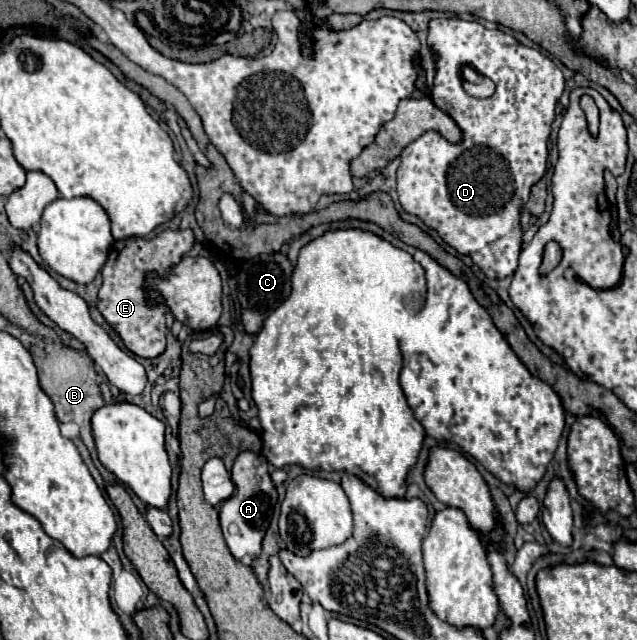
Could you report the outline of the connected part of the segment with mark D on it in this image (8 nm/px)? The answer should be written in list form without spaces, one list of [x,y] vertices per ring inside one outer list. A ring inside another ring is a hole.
[[[442,17],[442,19],[432,19],[430,21],[430,29],[428,29],[428,45],[432,47],[432,51],[438,55],[438,63],[436,63],[436,77],[434,77],[434,87],[432,87],[432,101],[438,109],[446,111],[454,121],[456,125],[462,129],[464,133],[464,141],[460,145],[456,143],[450,143],[446,141],[442,135],[438,133],[424,133],[422,137],[418,137],[414,143],[410,143],[408,147],[404,147],[400,159],[400,167],[398,167],[398,199],[400,199],[400,205],[406,213],[410,215],[416,215],[418,219],[422,219],[422,223],[434,231],[438,231],[438,235],[452,247],[456,249],[460,255],[470,255],[472,261],[486,273],[486,277],[490,279],[504,279],[508,275],[512,275],[518,267],[518,253],[520,253],[520,245],[522,245],[522,231],[520,231],[520,213],[528,201],[528,195],[530,195],[530,187],[544,175],[546,171],[546,159],[548,159],[548,149],[546,149],[546,143],[548,143],[548,137],[550,137],[550,125],[556,117],[554,113],[554,107],[556,107],[556,101],[560,99],[562,91],[564,91],[564,75],[562,71],[548,59],[544,57],[540,51],[536,49],[530,49],[530,47],[524,47],[520,45],[512,35],[500,31],[500,29],[486,29],[484,25],[480,23],[474,23],[474,21],[462,21],[462,19],[448,19],[448,17]],[[464,65],[470,65],[474,67],[476,71],[480,71],[482,75],[490,77],[492,81],[496,81],[496,93],[488,99],[476,99],[476,97],[470,97],[464,89],[462,89],[462,77],[460,77],[460,69]]]

